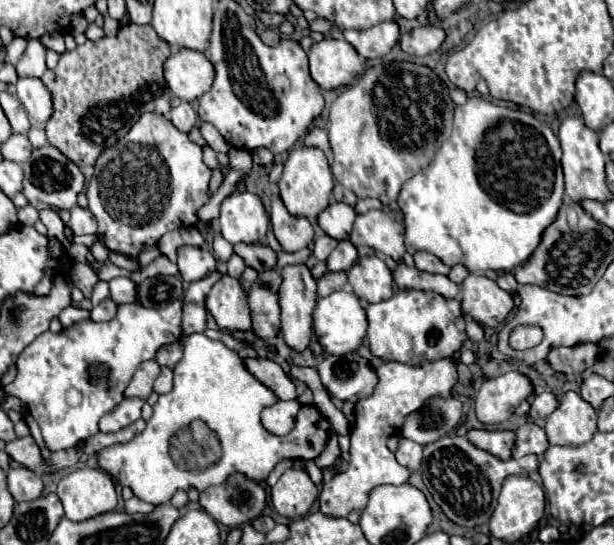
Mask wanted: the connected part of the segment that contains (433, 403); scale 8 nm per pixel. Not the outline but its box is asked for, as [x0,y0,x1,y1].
[401,396,463,446]

